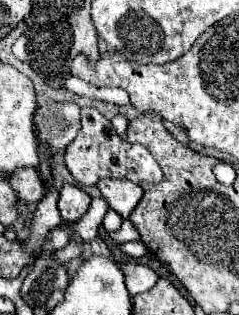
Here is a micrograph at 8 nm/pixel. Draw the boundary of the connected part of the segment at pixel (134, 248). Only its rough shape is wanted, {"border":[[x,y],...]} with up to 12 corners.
{"border":[[129,241],[121,251],[129,257],[149,253],[143,241]]}

